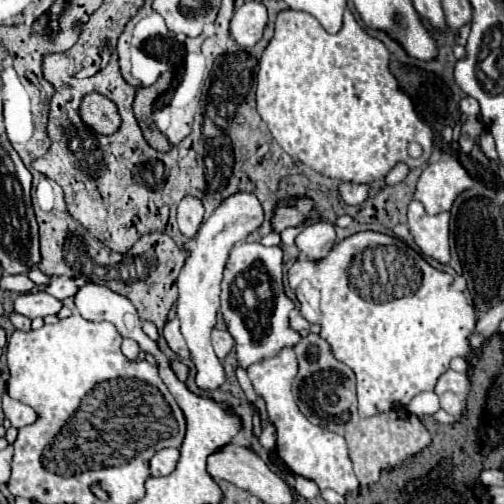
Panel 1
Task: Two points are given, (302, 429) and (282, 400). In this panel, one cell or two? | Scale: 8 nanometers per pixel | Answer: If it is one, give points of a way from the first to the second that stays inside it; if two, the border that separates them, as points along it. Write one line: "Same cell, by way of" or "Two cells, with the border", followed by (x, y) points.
Same cell, by way of (293, 413)

